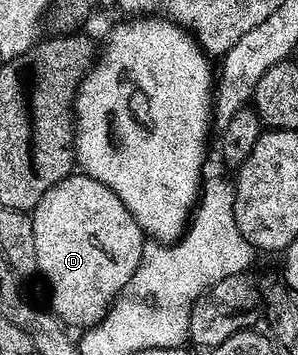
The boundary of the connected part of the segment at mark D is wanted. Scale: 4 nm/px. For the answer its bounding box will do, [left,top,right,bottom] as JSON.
[32,172,144,328]

